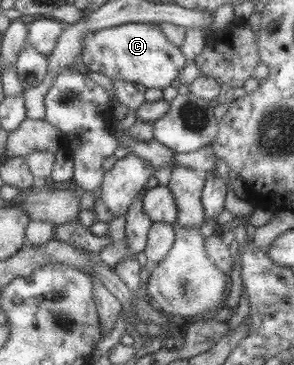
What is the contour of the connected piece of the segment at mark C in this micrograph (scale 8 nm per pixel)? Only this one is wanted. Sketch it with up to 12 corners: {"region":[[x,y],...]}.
{"region":[[157,23],[90,31],[87,70],[146,88],[175,85],[189,62]]}

